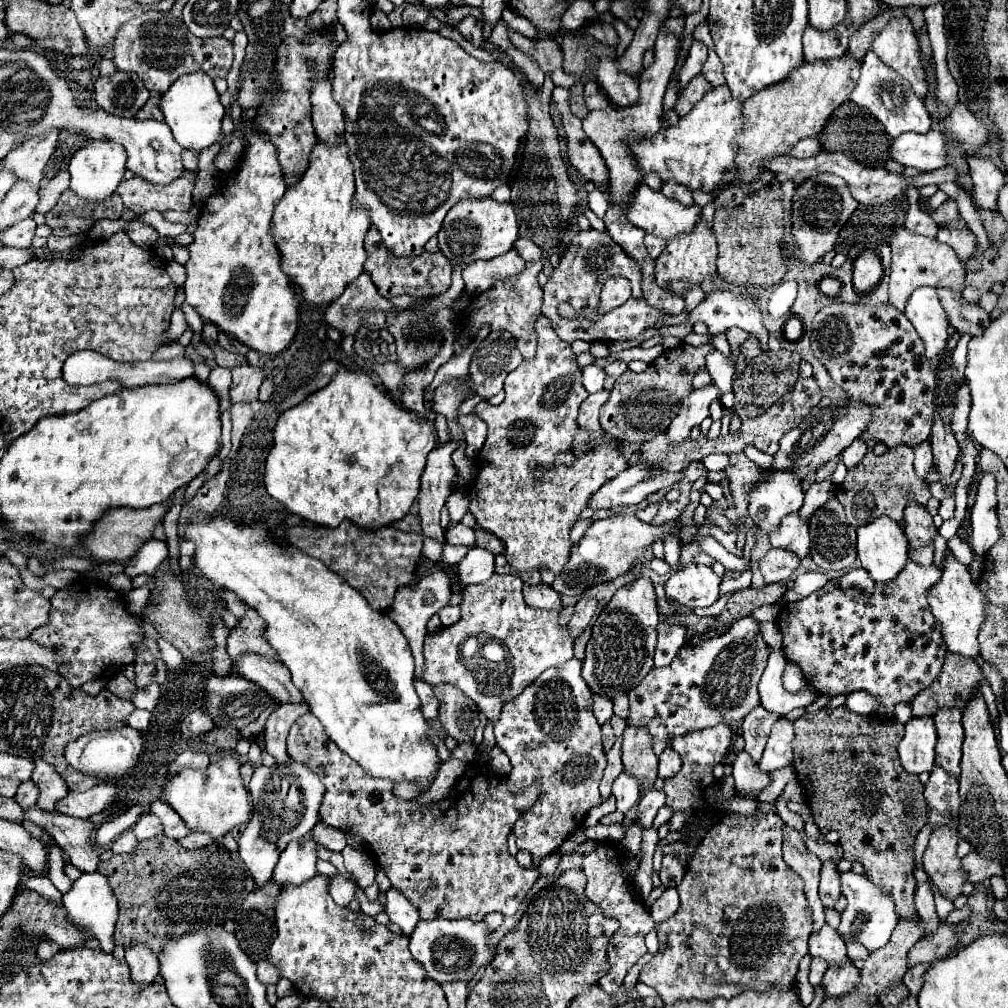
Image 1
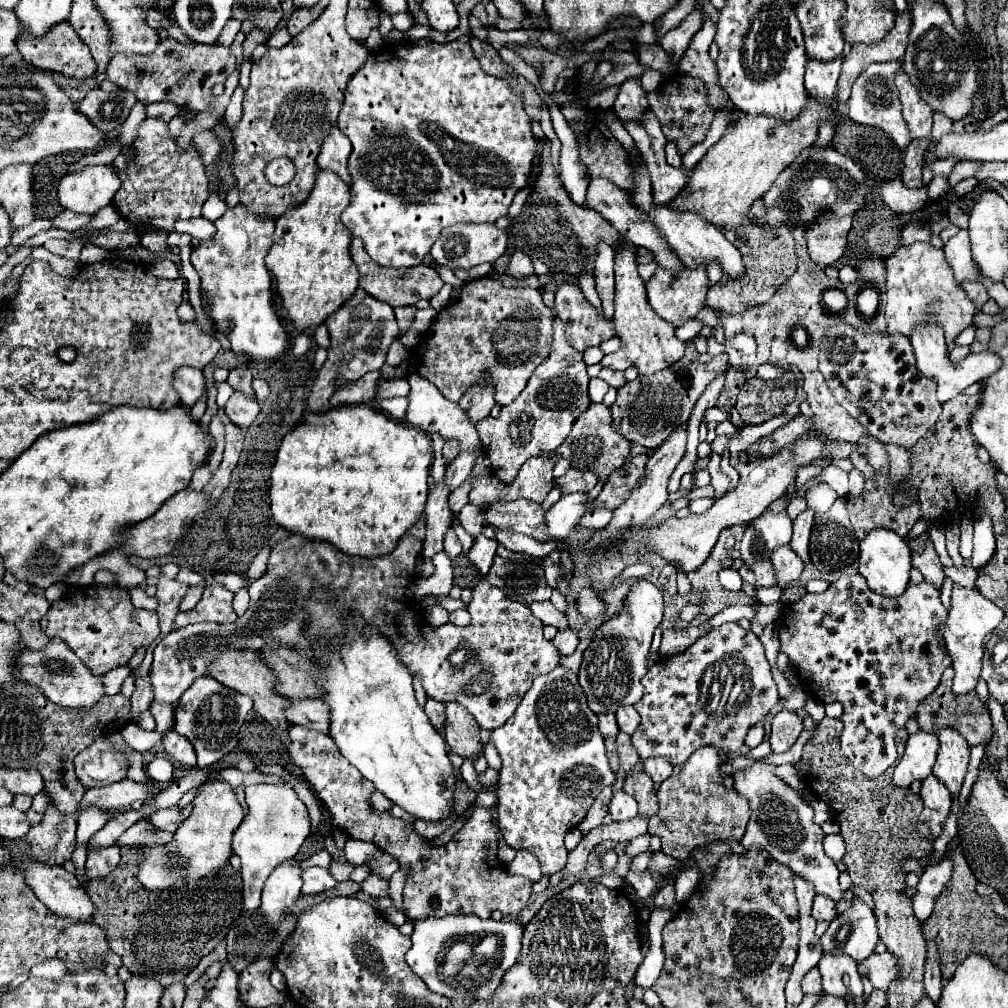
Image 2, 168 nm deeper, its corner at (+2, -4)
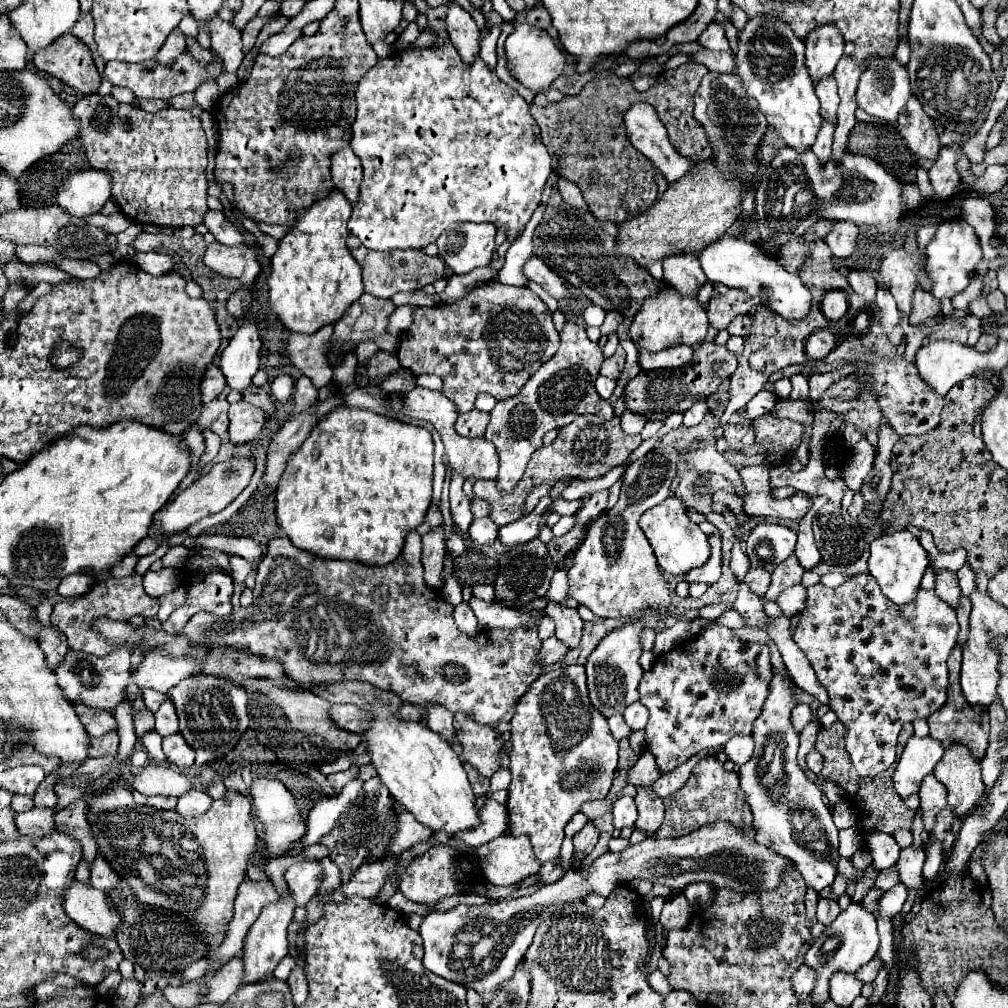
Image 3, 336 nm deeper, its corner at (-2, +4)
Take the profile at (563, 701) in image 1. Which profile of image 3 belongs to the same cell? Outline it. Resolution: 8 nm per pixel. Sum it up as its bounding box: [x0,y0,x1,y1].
[508,663,618,863]

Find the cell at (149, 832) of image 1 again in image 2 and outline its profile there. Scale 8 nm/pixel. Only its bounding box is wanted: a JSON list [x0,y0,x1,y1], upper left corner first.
[150,805,184,833]

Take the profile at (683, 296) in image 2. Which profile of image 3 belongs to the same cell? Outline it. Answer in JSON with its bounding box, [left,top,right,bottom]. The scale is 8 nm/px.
[630,281,708,351]

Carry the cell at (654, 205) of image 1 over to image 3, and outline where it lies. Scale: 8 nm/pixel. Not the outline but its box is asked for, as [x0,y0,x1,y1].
[696,235,810,321]

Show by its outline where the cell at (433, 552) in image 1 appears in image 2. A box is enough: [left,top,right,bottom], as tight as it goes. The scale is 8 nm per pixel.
[408,551,452,599]

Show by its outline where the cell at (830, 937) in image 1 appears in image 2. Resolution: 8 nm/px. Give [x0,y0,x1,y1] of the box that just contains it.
[818,955,862,999]

